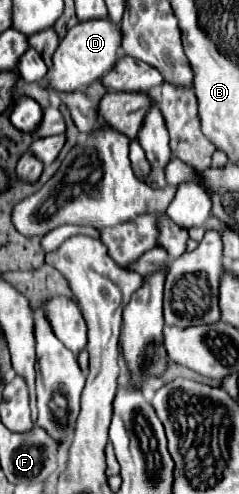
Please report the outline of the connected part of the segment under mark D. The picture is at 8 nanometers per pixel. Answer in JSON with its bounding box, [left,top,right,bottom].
[41,19,121,93]

